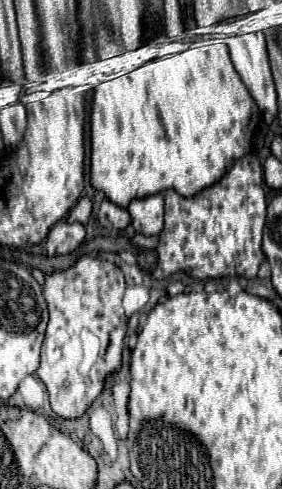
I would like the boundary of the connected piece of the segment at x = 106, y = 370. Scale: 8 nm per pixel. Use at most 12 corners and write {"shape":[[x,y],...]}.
{"shape":[[88,254],[46,274],[36,376],[80,418],[122,366],[124,274]]}

